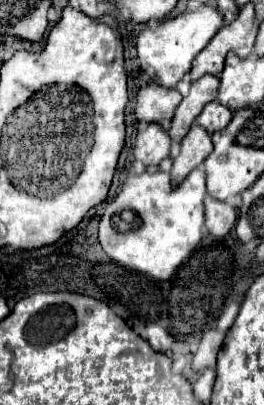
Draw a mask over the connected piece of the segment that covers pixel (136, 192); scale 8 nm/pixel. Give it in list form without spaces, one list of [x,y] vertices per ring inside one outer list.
[[[195,168],[181,184],[179,188],[171,188],[169,174],[155,170],[155,172],[143,172],[143,174],[129,174],[121,192],[117,198],[105,208],[105,214],[101,216],[99,222],[99,242],[107,256],[115,260],[117,264],[137,270],[141,274],[147,274],[155,280],[169,280],[174,276],[180,266],[187,262],[193,254],[193,248],[201,242],[201,232],[205,224],[205,208],[203,208],[203,198],[205,198],[205,172],[203,168]]]

